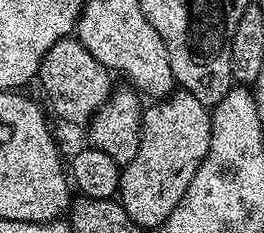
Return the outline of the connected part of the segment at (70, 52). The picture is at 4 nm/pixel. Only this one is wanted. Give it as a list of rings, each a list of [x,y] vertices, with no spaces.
[[[73,36],[64,37],[46,52],[38,69],[37,80],[58,117],[74,125],[85,126],[95,111],[109,99],[111,70],[102,66]]]

